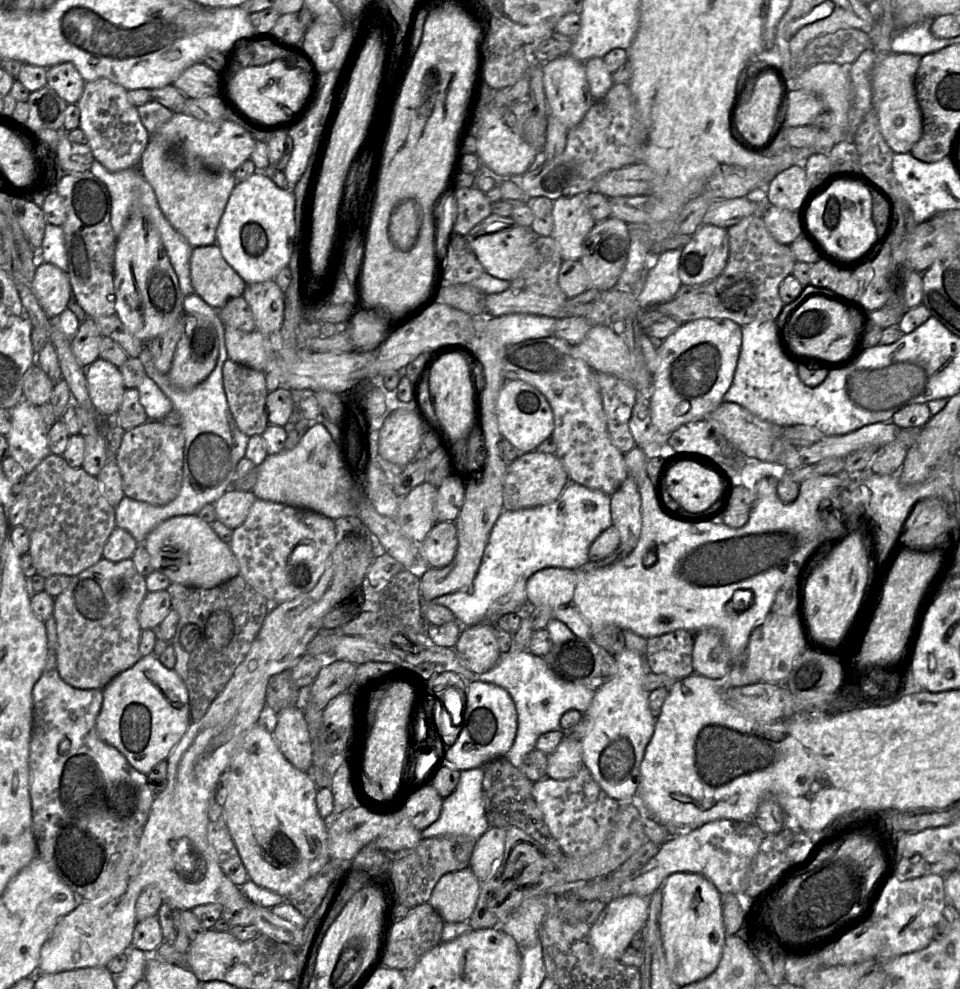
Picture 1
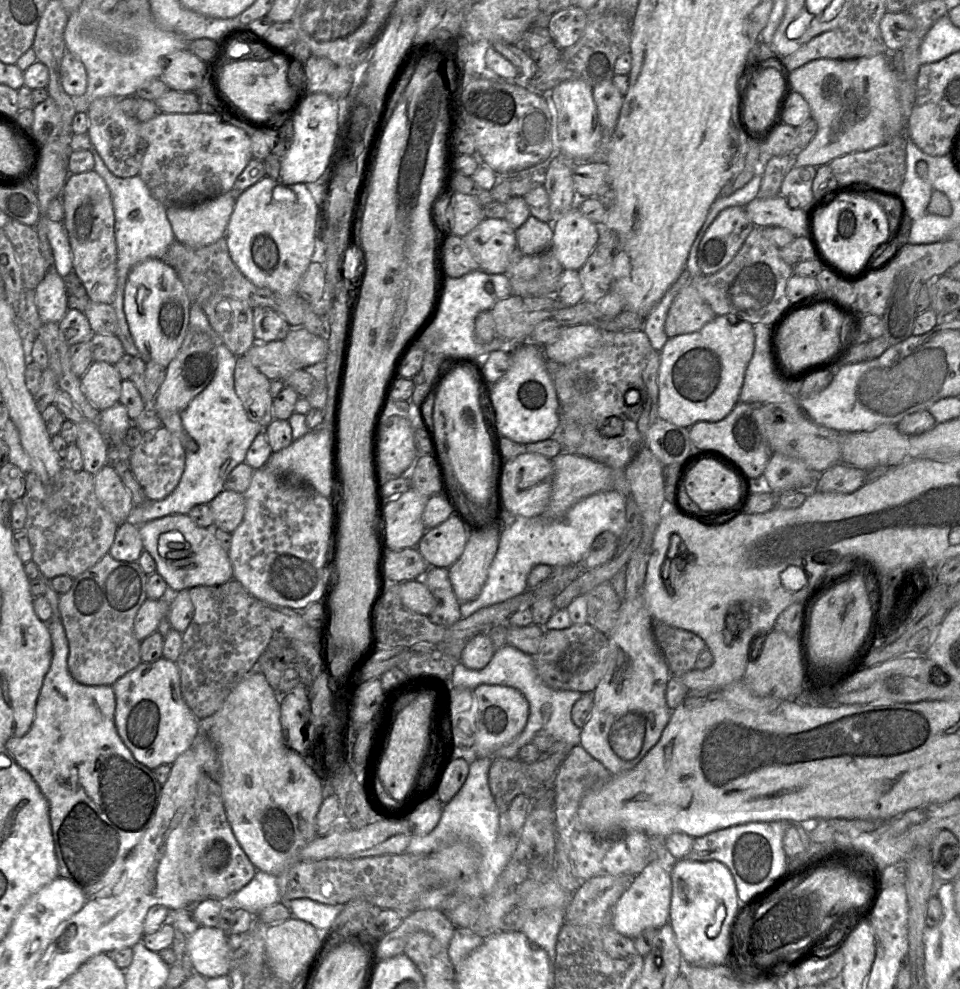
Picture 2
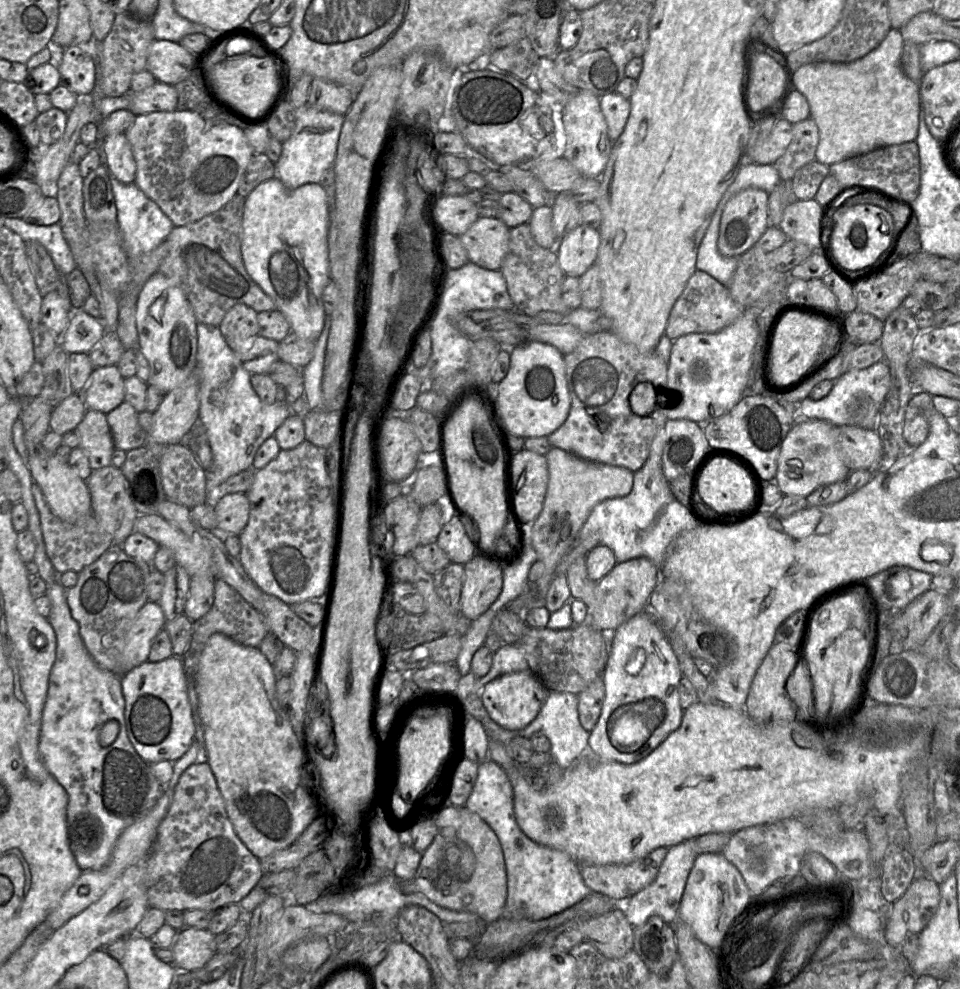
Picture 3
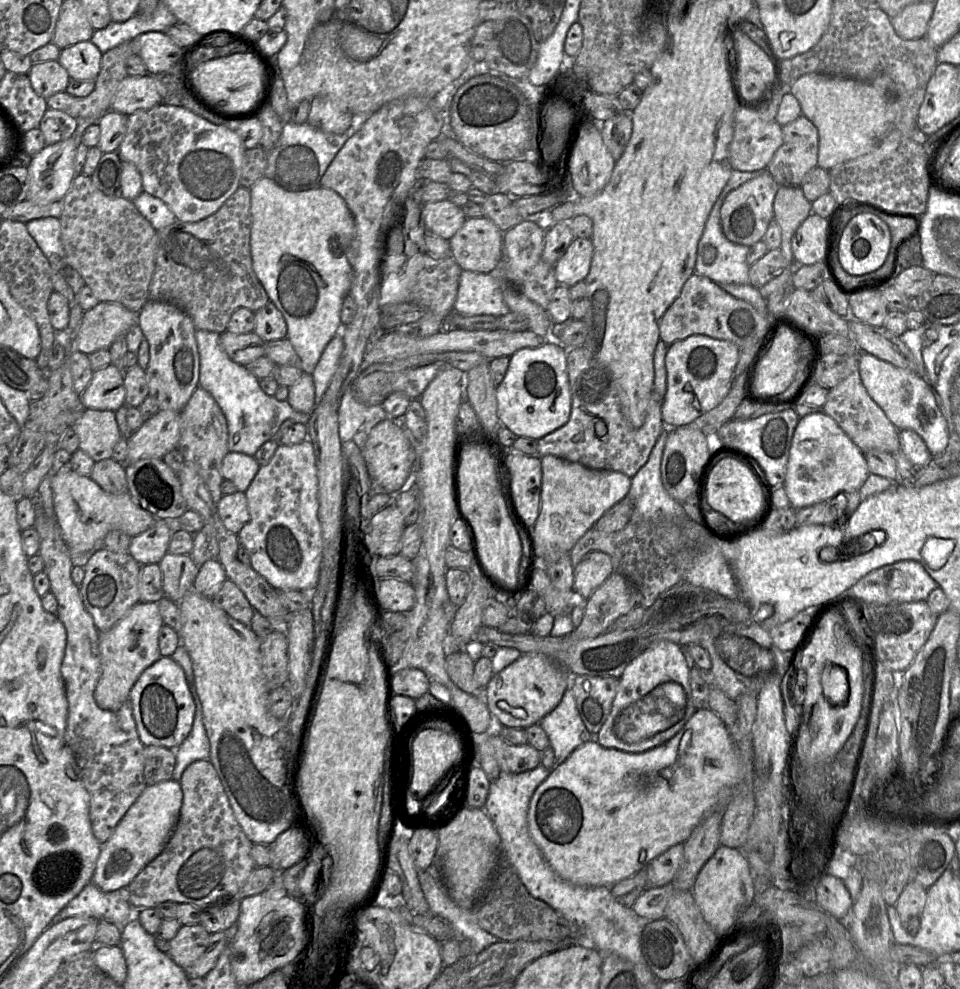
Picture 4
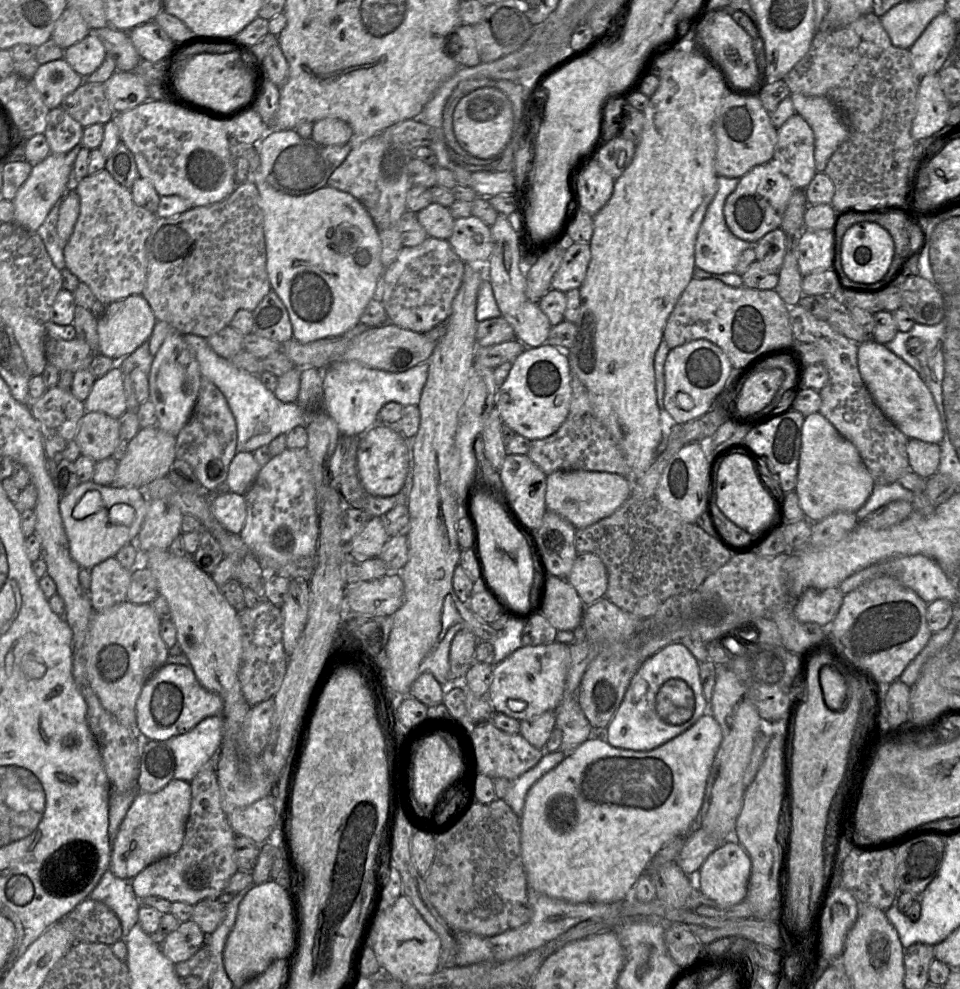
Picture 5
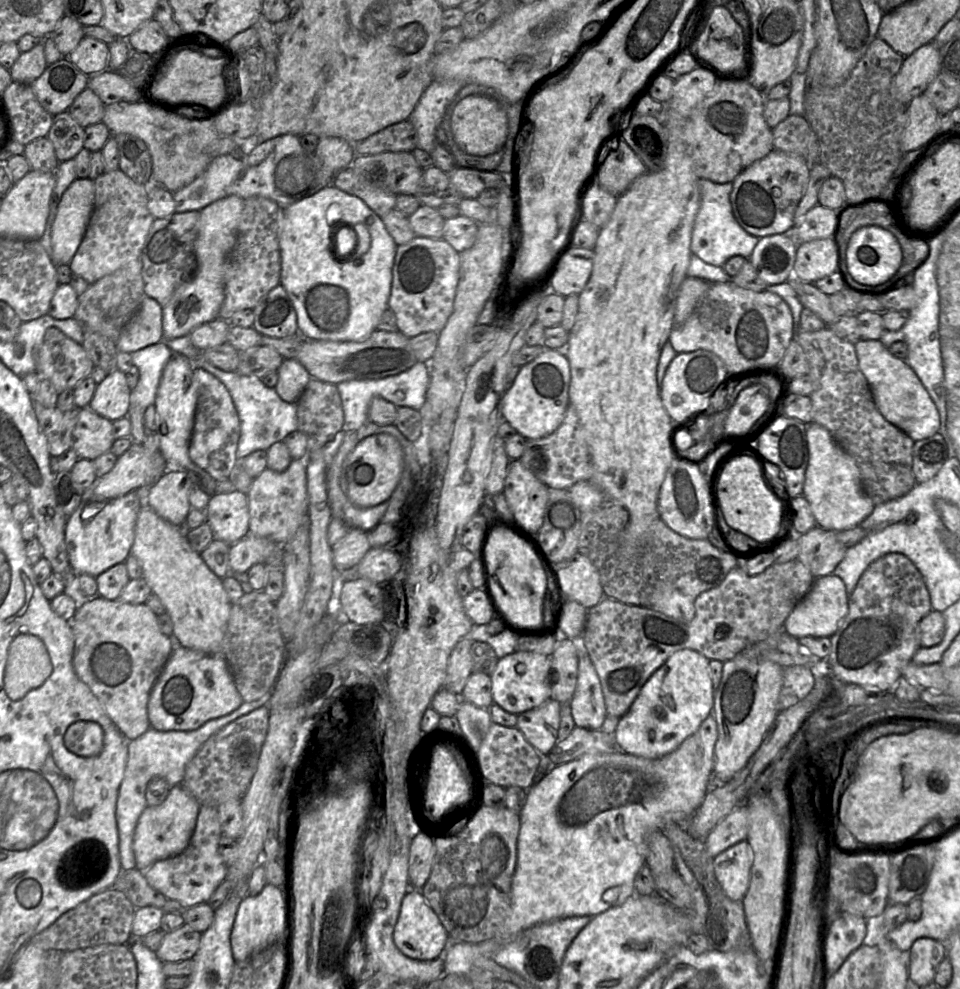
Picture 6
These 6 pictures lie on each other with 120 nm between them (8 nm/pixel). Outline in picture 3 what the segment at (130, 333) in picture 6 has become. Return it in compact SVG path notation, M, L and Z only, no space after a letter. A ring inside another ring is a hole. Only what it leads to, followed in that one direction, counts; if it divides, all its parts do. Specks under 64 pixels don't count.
M74 310L62 335L56 336L58 346L61 346L68 353L89 354L104 333L103 324L96 318L83 310Z

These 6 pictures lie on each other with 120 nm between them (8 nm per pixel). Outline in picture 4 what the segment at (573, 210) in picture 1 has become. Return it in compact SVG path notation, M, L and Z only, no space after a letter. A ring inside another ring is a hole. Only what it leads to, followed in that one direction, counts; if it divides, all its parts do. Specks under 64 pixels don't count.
M574 238L564 255L554 265L558 285L571 287L584 281L590 270L593 244L589 238Z

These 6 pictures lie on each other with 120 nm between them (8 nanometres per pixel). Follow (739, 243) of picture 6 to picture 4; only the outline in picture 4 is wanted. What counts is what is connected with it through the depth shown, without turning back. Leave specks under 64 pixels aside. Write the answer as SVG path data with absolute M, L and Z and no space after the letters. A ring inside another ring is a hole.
M733 170L731 176L718 196L710 215L707 219L703 234L700 238L697 257L695 263L695 274L708 277L717 284L750 284L749 270L750 265L747 263L747 255L750 247L733 243L725 236L721 225L721 207L726 196L745 182L760 176L763 170L743 172Z

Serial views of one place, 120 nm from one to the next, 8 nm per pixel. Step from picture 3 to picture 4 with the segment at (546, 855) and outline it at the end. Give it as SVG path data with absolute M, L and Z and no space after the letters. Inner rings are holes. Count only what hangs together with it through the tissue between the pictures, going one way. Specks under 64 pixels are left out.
M539 764L532 770L521 773L500 772L499 777L490 782L489 792L484 807L484 812L492 820L502 842L502 851L516 868L519 877L528 892L559 912L568 920L574 922L581 929L581 933L591 939L601 953L615 953L633 963L646 964L643 957L640 936L649 921L639 916L631 907L624 906L615 900L611 887L579 886L562 880L548 864L541 850L532 839L528 827L528 810L530 800L537 787L549 776L551 770Z

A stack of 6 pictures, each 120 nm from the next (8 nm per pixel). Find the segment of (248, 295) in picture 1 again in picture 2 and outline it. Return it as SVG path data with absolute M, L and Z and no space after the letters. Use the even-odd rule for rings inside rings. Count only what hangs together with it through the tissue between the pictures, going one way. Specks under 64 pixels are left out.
M270 307L253 308L256 342L284 340L292 329L288 322Z

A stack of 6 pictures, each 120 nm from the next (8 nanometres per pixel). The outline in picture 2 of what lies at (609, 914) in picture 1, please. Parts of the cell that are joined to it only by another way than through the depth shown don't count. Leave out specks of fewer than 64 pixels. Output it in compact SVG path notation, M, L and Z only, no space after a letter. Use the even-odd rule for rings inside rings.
M667 852L659 859L650 862L641 873L634 877L611 912L610 925L616 931L634 939L647 928L661 928L669 923L672 892L671 871L677 860L680 859L676 859Z

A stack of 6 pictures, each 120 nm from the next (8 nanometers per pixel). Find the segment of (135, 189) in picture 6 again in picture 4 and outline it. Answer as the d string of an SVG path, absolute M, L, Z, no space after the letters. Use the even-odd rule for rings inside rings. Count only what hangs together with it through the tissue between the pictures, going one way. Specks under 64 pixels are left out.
M84 174L75 175L62 201L63 210L59 220L68 265L80 273L100 302L118 302L133 312L139 312L149 300L149 285L154 274L158 246L157 231L131 200L103 194L93 185L91 177Z

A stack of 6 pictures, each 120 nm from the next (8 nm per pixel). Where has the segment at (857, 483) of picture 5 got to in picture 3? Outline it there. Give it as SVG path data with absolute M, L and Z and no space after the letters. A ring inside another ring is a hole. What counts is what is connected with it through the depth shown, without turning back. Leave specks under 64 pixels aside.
M799 420L785 437L778 458L775 483L783 495L807 497L816 488L847 479L851 470L838 453L839 426L820 420Z

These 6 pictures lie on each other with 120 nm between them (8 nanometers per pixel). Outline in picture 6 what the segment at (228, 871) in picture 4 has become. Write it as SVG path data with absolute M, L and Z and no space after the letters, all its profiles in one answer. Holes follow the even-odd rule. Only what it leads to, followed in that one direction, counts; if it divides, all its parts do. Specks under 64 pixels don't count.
M201 805L194 832L186 849L179 855L153 863L145 870L144 877L148 884L167 900L176 900L186 908L206 903L227 877L227 866L218 851L221 837L217 807Z

